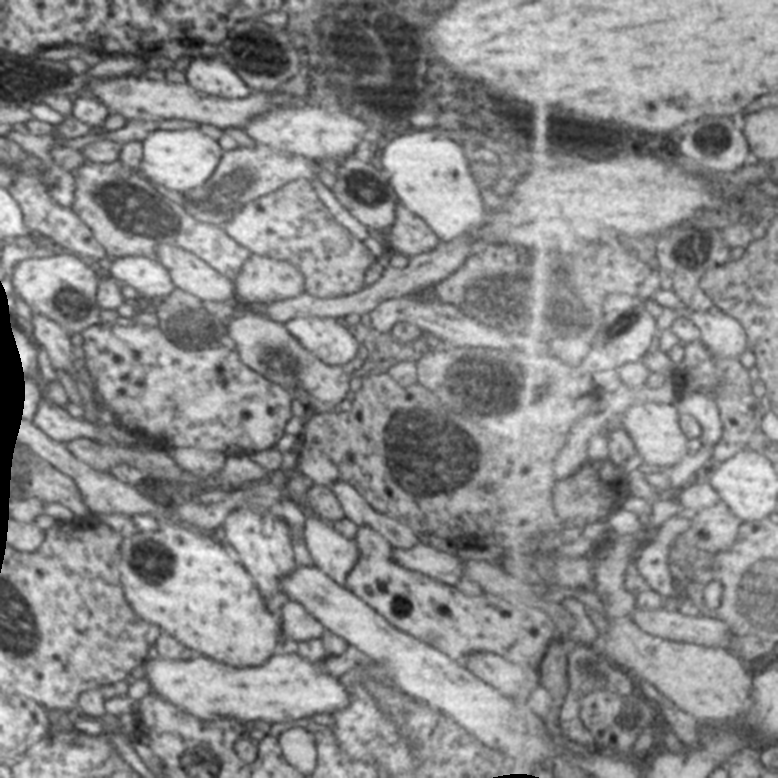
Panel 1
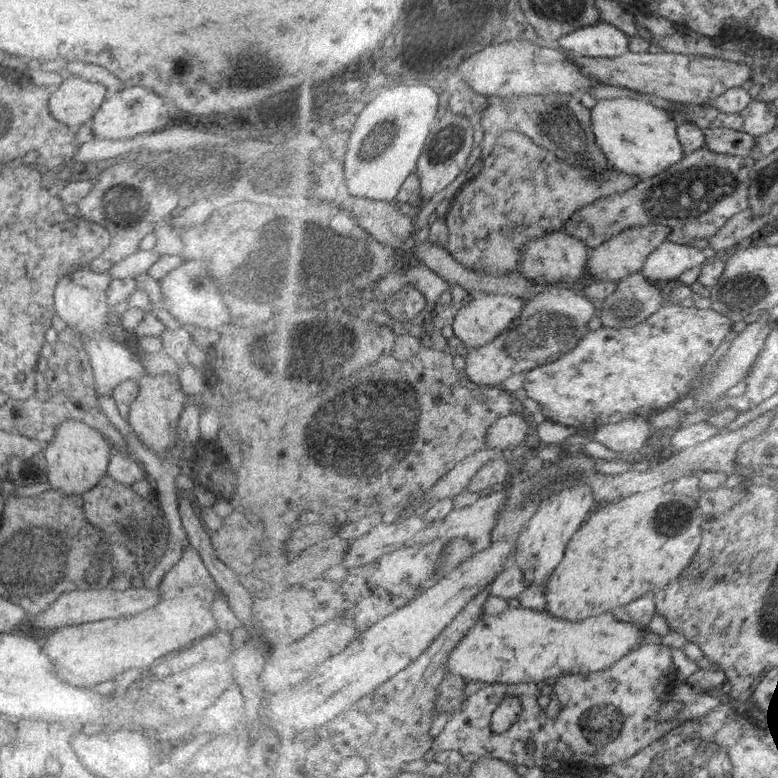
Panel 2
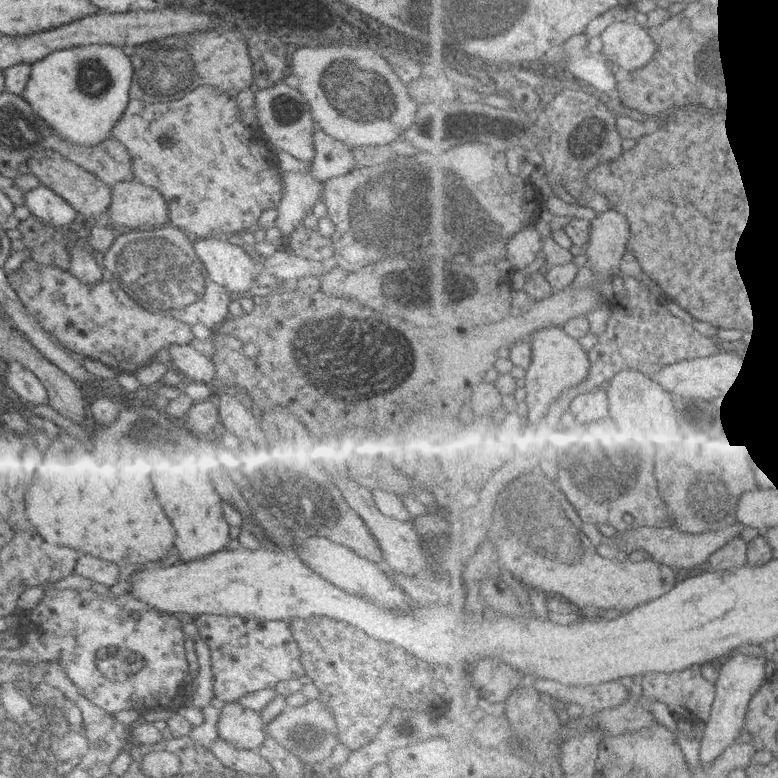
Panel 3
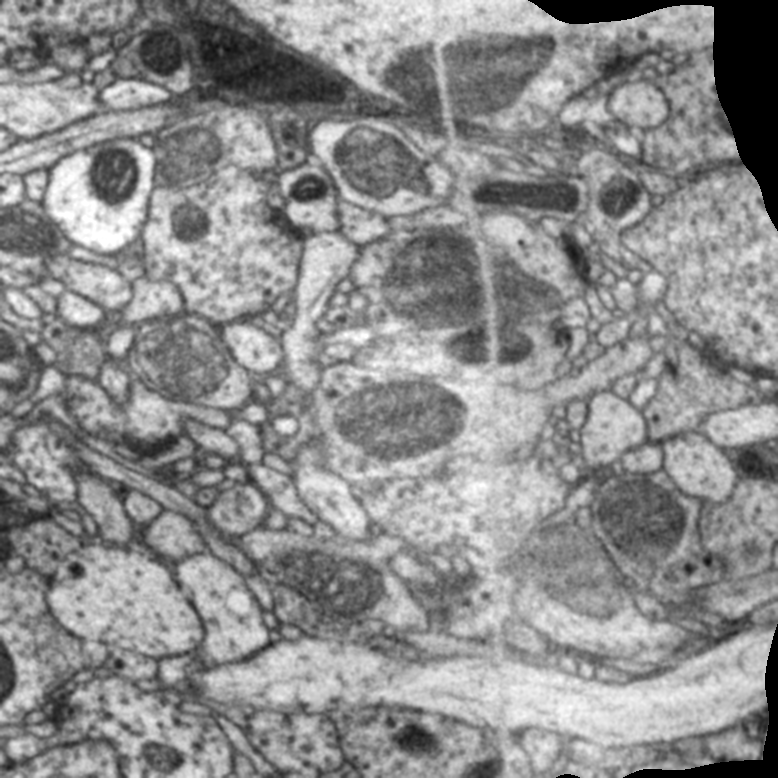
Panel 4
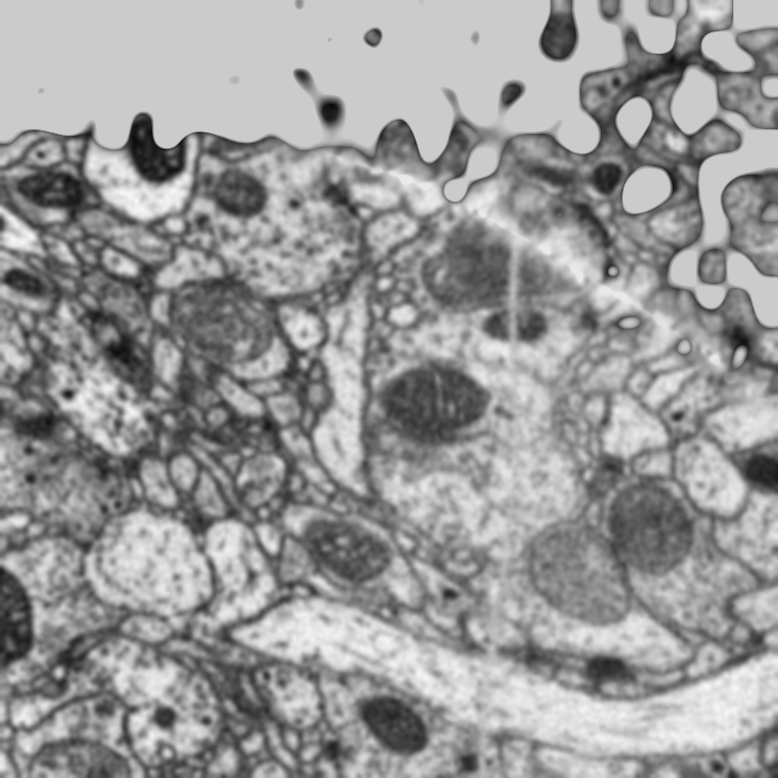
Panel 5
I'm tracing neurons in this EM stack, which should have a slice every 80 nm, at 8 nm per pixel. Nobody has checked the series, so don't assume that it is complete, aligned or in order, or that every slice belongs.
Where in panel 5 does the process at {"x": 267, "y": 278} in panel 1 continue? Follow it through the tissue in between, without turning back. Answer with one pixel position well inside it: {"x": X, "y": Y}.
{"x": 191, "y": 266}

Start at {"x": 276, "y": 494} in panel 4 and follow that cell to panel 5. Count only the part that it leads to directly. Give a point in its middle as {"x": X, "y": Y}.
{"x": 295, "y": 445}

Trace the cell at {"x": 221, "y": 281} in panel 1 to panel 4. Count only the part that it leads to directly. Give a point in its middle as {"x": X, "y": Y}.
{"x": 109, "y": 289}

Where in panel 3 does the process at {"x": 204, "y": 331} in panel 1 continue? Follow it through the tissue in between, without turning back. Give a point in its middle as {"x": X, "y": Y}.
{"x": 83, "y": 265}

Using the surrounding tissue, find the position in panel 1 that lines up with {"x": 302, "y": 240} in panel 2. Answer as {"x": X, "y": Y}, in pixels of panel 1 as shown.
{"x": 533, "y": 276}

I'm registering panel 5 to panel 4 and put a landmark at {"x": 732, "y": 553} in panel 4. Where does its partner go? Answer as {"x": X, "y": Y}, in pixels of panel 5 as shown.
{"x": 744, "y": 568}

